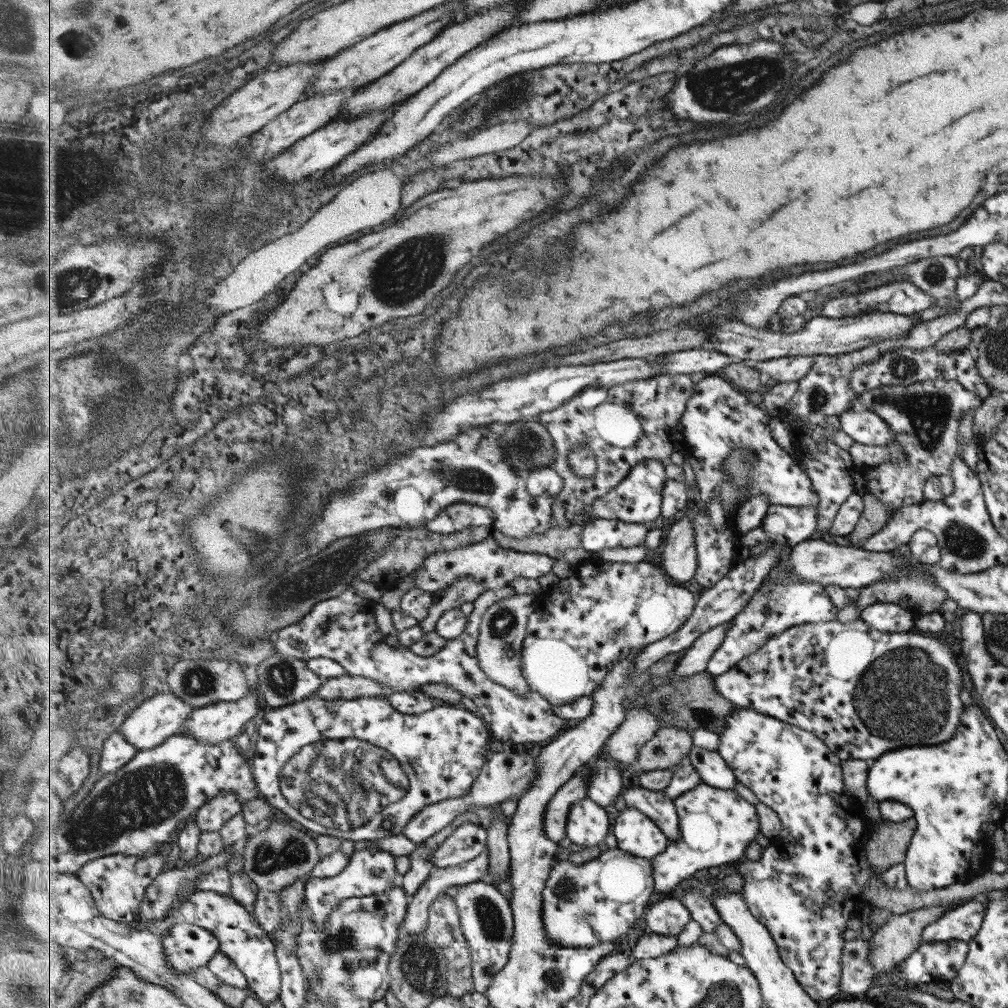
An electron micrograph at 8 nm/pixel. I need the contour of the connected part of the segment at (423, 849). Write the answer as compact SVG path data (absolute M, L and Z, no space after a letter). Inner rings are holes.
M425 843L418 844L415 851L411 853L410 869L406 874L399 879L401 885L405 887L407 895L415 896L419 891L421 885L430 877L430 874L437 868L434 863L435 850L425 845Z

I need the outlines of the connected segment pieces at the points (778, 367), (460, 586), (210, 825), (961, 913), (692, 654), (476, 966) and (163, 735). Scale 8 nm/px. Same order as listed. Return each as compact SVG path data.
M813 355L779 357L752 363L771 383L799 381L809 372L811 364Z
M472 576L461 578L447 589L434 593L435 601L429 607L429 616L418 624L425 633L434 632L444 611L461 608L465 602L473 603L487 590L485 585L473 582Z
M223 792L219 797L211 800L199 809L199 816L195 816L195 821L203 831L221 831L221 828L227 821L231 820L233 816L241 813L243 810L243 803L241 797L235 793Z
M971 898L945 912L935 922L927 924L920 933L920 942L945 942L945 940L971 940L983 918L983 898Z
M732 621L709 630L693 644L693 647L687 649L673 671L674 676L685 679L685 677L707 671L711 657L722 646L728 630L732 626Z
M488 880L456 885L445 893L453 893L453 900L459 908L459 916L467 944L471 948L471 976L473 990L487 993L497 973L509 962L514 943L514 910L510 900L499 892Z
M170 691L168 694L159 693L145 700L135 709L135 712L131 712L119 731L139 751L149 750L149 748L161 746L167 737L181 732L193 711L194 708L191 704L185 704L181 698L177 698Z

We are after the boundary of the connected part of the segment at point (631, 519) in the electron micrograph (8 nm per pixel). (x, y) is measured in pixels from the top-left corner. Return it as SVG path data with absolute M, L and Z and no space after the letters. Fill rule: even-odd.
M643 459L637 463L626 479L614 491L601 496L592 506L586 506L586 516L591 519L621 520L629 523L653 525L662 518L663 492L669 477L665 463L659 459Z

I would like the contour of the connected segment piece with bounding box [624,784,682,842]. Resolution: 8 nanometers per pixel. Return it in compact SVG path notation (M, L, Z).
M639 784L624 792L624 807L637 808L654 820L666 833L670 841L681 838L681 826L678 809L674 800L664 791L655 791Z

